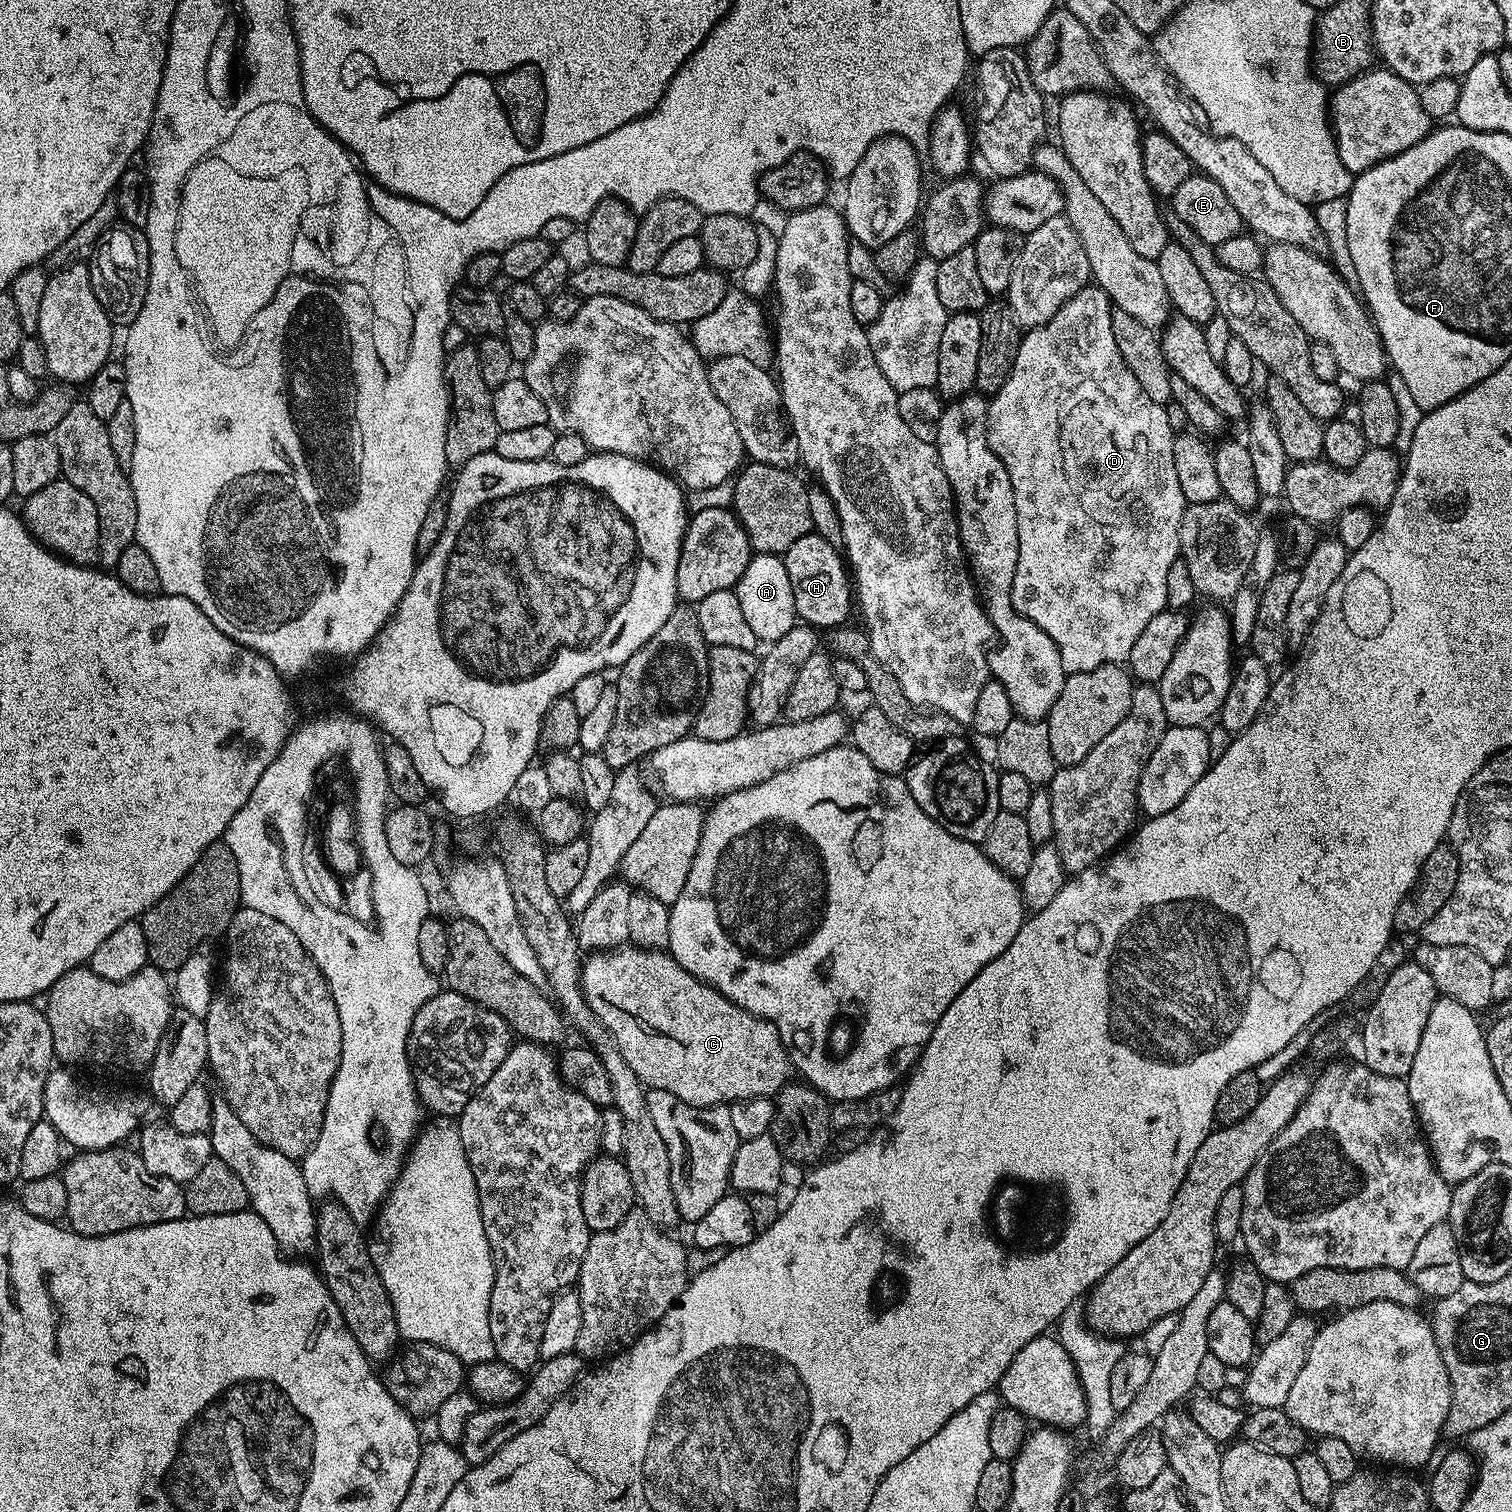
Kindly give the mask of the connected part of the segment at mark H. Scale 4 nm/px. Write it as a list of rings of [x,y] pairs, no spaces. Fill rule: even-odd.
[[[815,530],[806,533],[794,546],[782,554],[790,586],[794,590],[797,617],[816,630],[838,628],[849,623],[848,615],[854,612],[854,588],[845,557],[837,545],[827,541]]]

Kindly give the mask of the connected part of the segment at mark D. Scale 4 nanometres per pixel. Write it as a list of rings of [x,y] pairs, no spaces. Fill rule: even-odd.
[[[1089,286],[1078,294],[1074,294],[1074,298],[1066,301],[1058,310],[1058,314],[1054,314],[1054,318],[1050,318],[1042,326],[1027,329],[1023,333],[1014,358],[1014,366],[1010,370],[1006,382],[1003,386],[996,389],[988,405],[988,441],[990,442],[990,450],[994,450],[994,454],[998,454],[1002,466],[1006,466],[1006,474],[1010,474],[1010,486],[1014,486],[1014,506],[1018,514],[1018,566],[1014,570],[1014,586],[1012,587],[1014,610],[1018,614],[1022,614],[1030,622],[1034,622],[1034,626],[1038,626],[1038,630],[1045,632],[1054,642],[1054,646],[1058,646],[1058,654],[1062,658],[1062,666],[1065,673],[1068,674],[1094,670],[1103,664],[1123,665],[1128,659],[1130,650],[1134,650],[1134,642],[1138,642],[1138,634],[1142,634],[1142,630],[1146,630],[1150,618],[1154,618],[1154,614],[1165,611],[1166,574],[1169,572],[1173,562],[1180,556],[1180,523],[1186,507],[1182,486],[1178,486],[1178,470],[1174,470],[1174,442],[1172,441],[1174,433],[1170,422],[1166,422],[1166,407],[1150,398],[1146,398],[1146,393],[1142,390],[1142,386],[1138,386],[1138,378],[1134,378],[1134,374],[1130,374],[1130,370],[1126,370],[1126,362],[1122,362],[1122,354],[1118,354],[1118,345],[1114,343],[1114,329],[1110,327],[1112,309],[1113,305],[1104,291],[1098,286]]]

